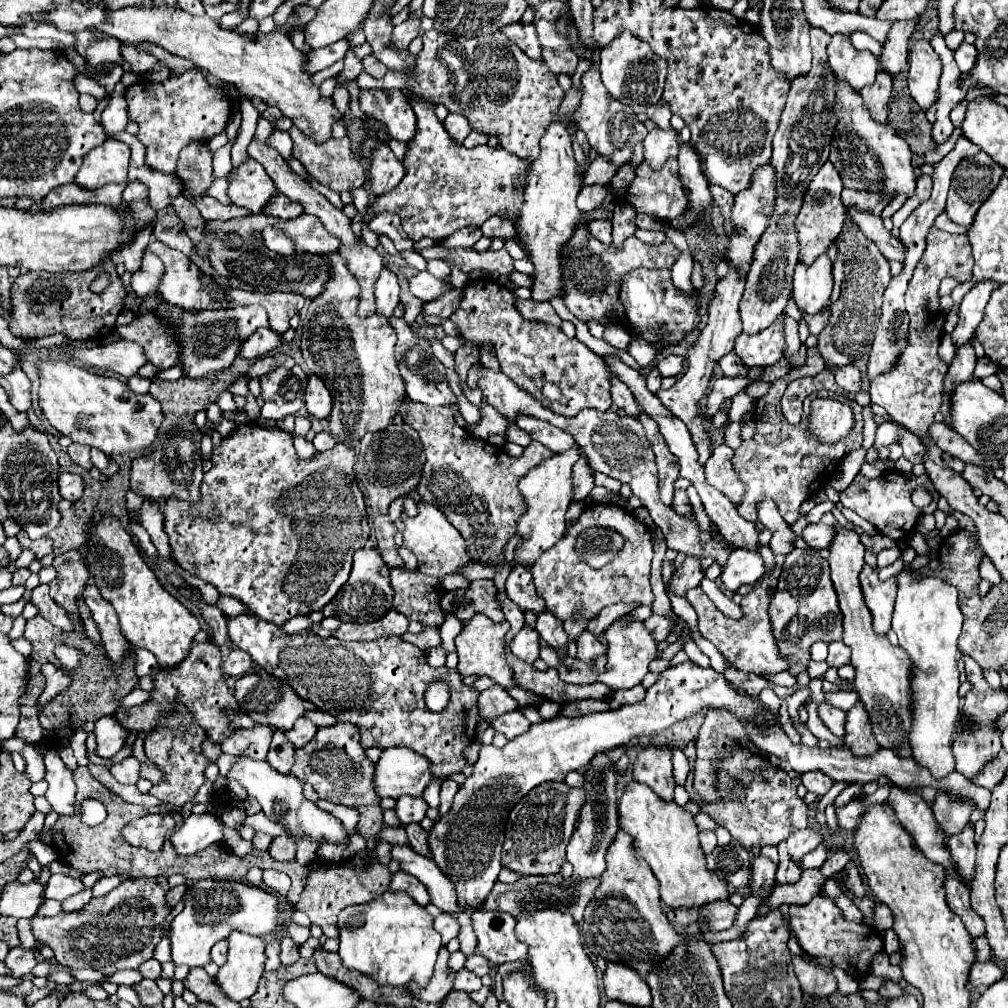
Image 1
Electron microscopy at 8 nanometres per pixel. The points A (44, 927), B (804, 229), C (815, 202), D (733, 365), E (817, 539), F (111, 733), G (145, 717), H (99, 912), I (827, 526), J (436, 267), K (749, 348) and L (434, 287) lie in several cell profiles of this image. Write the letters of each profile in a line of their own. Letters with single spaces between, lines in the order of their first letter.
A H
B C
D
E I
F
G
J
K
L

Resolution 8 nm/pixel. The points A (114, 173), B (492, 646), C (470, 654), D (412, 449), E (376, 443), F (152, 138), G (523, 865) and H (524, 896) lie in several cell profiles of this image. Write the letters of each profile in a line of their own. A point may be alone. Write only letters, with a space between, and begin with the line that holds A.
A
B C
D E
F
G
H

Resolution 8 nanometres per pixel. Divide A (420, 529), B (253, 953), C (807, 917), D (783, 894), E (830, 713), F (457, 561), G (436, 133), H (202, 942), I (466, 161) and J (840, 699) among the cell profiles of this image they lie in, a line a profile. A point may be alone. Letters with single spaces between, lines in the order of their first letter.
A F
B
C
D
E
G I
H
J

